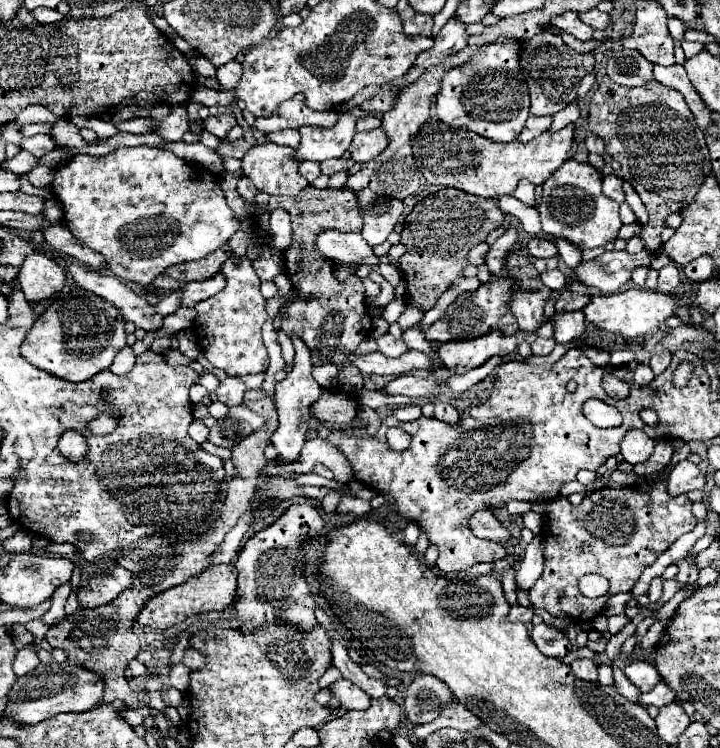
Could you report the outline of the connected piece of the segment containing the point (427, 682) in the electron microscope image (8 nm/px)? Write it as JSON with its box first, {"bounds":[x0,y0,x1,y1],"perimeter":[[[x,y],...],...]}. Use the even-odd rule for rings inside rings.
{"bounds":[403,675,453,725],"perimeter":[[[419,675],[409,685],[409,697],[405,697],[403,703],[405,715],[413,725],[431,723],[451,699],[453,693],[443,681],[433,675]]]}

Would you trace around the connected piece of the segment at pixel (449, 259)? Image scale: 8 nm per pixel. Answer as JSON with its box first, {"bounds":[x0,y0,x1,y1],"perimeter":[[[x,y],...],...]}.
{"bounds":[399,189,503,311],"perimeter":[[[441,189],[421,199],[405,217],[401,231],[401,243],[407,251],[399,259],[399,269],[407,283],[409,303],[421,311],[435,307],[437,299],[455,283],[455,279],[463,277],[467,251],[483,243],[499,225],[503,225],[503,213],[497,209],[497,199],[481,199],[457,189]]]}

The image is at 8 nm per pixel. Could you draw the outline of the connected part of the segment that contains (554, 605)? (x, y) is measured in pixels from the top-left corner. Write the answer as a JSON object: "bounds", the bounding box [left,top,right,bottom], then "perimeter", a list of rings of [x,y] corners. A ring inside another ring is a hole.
{"bounds":[529,481,697,621],"perimeter":[[[659,481],[649,493],[641,493],[635,487],[607,487],[593,491],[577,507],[573,507],[565,497],[557,497],[547,505],[547,519],[545,571],[529,589],[529,601],[533,607],[545,609],[551,615],[565,611],[577,621],[589,621],[589,617],[601,613],[611,595],[631,591],[643,569],[655,563],[657,557],[683,533],[693,531],[697,523],[695,515],[691,513],[689,497],[667,495],[665,481]],[[603,535],[631,535],[631,539],[627,543],[611,543]],[[587,573],[607,577],[611,585],[609,593],[599,599],[581,595],[577,581]]]}

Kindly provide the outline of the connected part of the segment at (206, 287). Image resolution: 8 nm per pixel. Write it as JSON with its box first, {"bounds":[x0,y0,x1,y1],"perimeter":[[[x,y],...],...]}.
{"bounds":[181,271,225,307],"perimeter":[[[219,271],[217,275],[205,279],[205,281],[193,281],[189,285],[183,287],[183,299],[181,299],[181,305],[183,307],[193,307],[195,303],[203,301],[203,299],[209,299],[211,295],[219,293],[223,287],[225,287],[225,275]]]}

